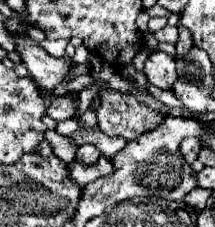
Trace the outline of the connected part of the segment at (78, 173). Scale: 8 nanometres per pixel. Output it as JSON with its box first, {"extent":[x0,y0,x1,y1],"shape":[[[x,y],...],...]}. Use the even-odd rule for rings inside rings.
{"extent":[68,157,112,187],"shape":[[[100,157],[98,163],[94,163],[94,165],[84,165],[80,161],[68,163],[68,175],[80,187],[84,187],[86,183],[90,183],[92,179],[108,175],[108,171],[112,171],[112,163],[110,163],[108,157]]]}

